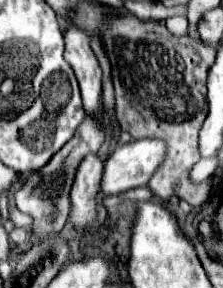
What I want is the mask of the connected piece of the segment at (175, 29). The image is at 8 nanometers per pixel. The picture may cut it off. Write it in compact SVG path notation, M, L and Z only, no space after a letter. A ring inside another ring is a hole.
M170 17L170 19L166 19L166 27L174 35L186 35L188 33L188 19L186 17Z

